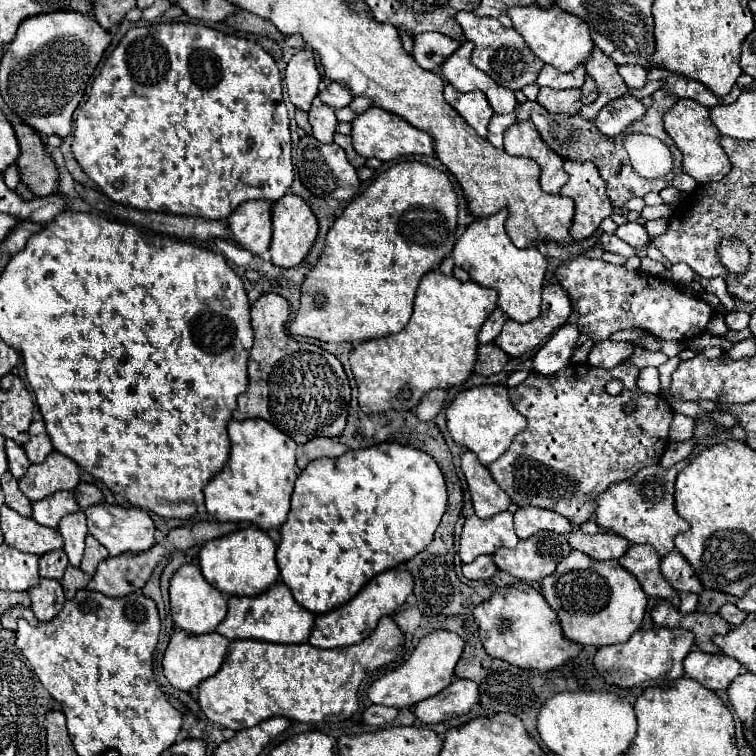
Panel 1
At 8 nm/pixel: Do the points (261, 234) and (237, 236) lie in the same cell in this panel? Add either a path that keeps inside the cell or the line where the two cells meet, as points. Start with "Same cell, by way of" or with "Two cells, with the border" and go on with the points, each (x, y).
Same cell, by way of (250, 232)

